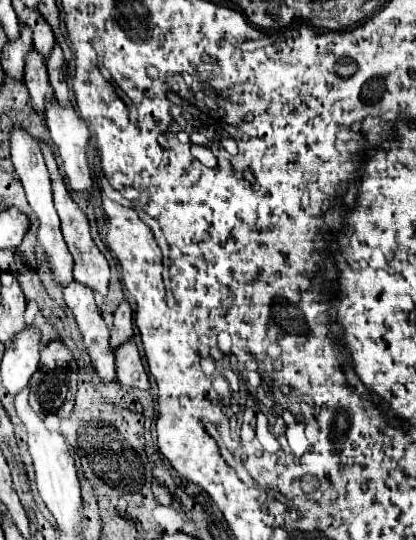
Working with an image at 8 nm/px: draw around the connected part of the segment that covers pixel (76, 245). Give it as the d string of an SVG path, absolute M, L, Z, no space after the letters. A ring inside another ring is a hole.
M40 141L40 149L44 153L44 159L46 159L46 167L50 171L50 179L52 179L52 195L54 195L54 205L56 205L56 211L60 215L60 221L62 221L62 235L64 235L64 241L74 257L74 279L88 285L90 289L98 291L100 295L106 295L108 291L108 279L110 279L110 265L106 261L106 257L100 253L98 245L94 243L92 235L90 235L90 225L88 225L88 217L86 213L72 201L68 189L66 189L66 183L64 183L64 177L60 175L58 171L58 165L54 161L54 155L52 155L52 149Z

